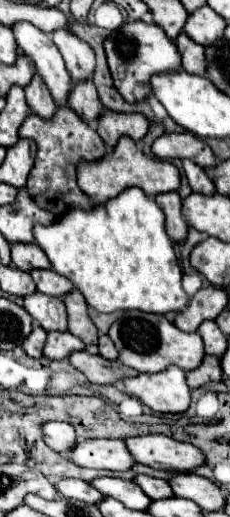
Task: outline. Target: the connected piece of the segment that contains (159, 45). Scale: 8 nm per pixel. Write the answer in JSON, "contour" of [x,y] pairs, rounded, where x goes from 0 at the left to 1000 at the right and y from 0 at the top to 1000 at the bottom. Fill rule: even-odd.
{"contour":[[[548,43],[513,58],[496,58],[461,81],[461,108],[470,128],[496,151],[496,166],[539,186],[548,197],[591,201],[635,193],[635,186],[661,186],[652,151],[696,139],[774,139],[791,132],[791,108],[765,93],[765,85],[722,74],[713,58],[687,46],[635,46],[635,43]]]}

